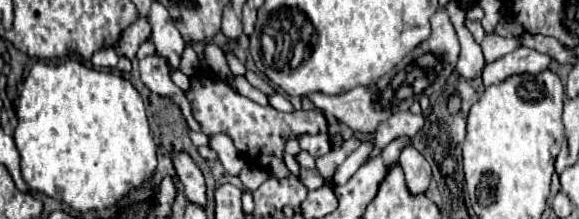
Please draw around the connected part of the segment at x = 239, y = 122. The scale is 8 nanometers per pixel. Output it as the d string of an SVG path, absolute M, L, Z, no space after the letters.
M197 70L195 76L191 76L193 88L187 92L187 98L193 108L195 120L201 124L201 132L211 134L227 134L237 150L243 156L249 156L251 162L259 164L261 168L271 168L275 178L287 178L289 170L283 164L283 148L285 148L285 136L297 138L299 134L319 134L327 132L327 120L319 110L297 110L293 114L277 112L271 106L259 106L253 100L237 94L231 86L223 84L221 80L213 78L209 70Z

